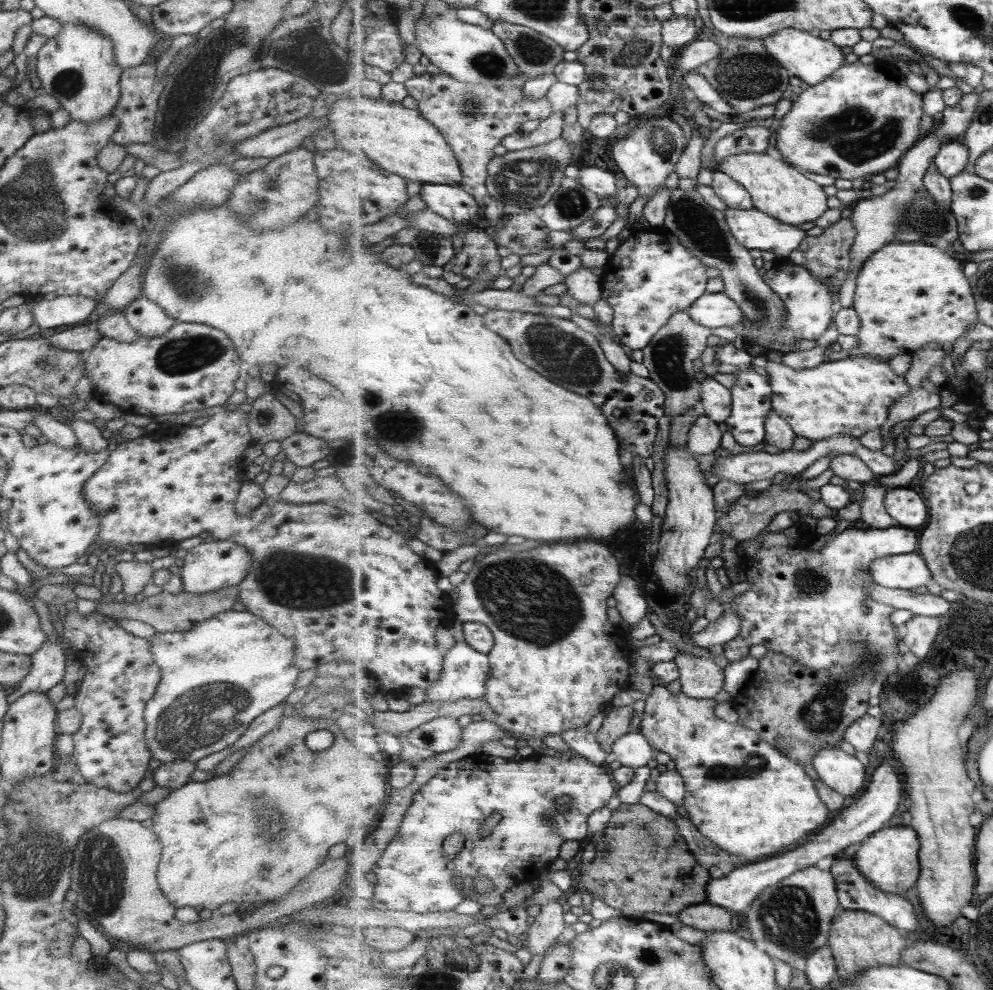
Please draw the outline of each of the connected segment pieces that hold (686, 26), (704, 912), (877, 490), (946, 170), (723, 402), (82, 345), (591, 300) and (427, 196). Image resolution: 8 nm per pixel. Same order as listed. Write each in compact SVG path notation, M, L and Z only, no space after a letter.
M673 16L663 22L663 35L665 44L677 52L704 36L705 31L698 31L694 18Z
M710 902L686 907L680 912L679 920L698 930L730 931L734 916L727 908Z
M874 481L872 484L867 484L859 488L863 515L862 519L872 529L885 529L896 526L896 519L890 514L887 507L887 496L890 487L880 485Z
M962 140L946 142L935 158L944 176L953 179L970 168L971 148Z
M708 377L702 383L702 404L704 414L716 420L726 422L733 413L733 390L724 386L716 377Z
M91 320L83 325L70 327L69 330L62 330L58 334L52 334L48 338L48 342L52 346L64 350L73 350L79 353L84 350L90 351L103 338L97 326L98 324Z
M582 266L582 270L574 272L566 278L568 293L576 300L592 308L602 297L604 297L603 277L596 276L594 270Z
M423 182L420 192L428 207L434 212L454 220L458 225L472 223L482 213L478 200L474 199L464 188L450 185L437 185Z

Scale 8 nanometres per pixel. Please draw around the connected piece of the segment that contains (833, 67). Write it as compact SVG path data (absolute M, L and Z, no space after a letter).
M789 28L784 31L775 32L768 39L764 40L765 47L769 53L775 56L782 66L789 68L793 76L800 78L812 87L822 84L830 75L845 66L844 52L833 40L824 40L814 33L800 30L799 28Z

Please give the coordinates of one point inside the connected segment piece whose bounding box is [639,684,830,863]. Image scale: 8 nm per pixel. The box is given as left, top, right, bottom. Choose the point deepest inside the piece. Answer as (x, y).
(743, 793)

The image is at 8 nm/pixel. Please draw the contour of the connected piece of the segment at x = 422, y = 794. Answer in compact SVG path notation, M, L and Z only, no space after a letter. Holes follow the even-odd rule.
M562 752L558 757L535 753L521 761L485 754L475 755L452 762L440 770L442 770L440 774L436 774L415 794L413 807L410 808L402 829L372 870L366 889L371 895L374 907L378 910L414 911L422 914L432 911L454 911L464 902L464 895L465 898L482 905L500 905L504 895L511 888L539 879L544 868L549 868L560 856L562 846L568 840L580 841L588 838L590 816L596 810L607 807L610 800L620 791L614 786L614 778L610 776L608 766L598 766L594 761L570 752ZM565 796L574 799L568 811L562 811L557 805L558 799ZM495 812L503 816L501 823L494 826L490 835L482 836L482 828ZM454 832L464 834L466 843L459 855L451 860L444 852L444 842ZM479 876L485 876L492 881L493 891L478 892ZM456 877L464 877L465 890L457 887Z

